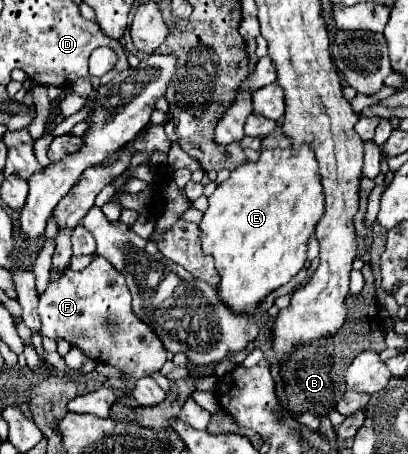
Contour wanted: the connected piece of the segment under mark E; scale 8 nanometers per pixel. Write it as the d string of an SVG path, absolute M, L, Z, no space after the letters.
M302 144L300 150L292 148L262 150L258 162L244 162L242 166L232 170L230 178L216 186L208 202L210 206L200 222L202 250L204 254L212 254L216 260L216 270L220 274L218 294L228 304L230 310L238 314L242 312L252 314L266 294L286 284L304 268L308 240L314 234L316 222L324 214L322 184L314 152L308 144Z

